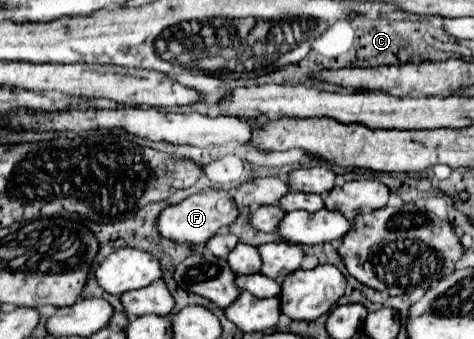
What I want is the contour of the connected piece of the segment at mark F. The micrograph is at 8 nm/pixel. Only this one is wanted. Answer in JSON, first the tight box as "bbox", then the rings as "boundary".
{"bbox":[156,189,238,245],"boundary":[[[208,189],[196,195],[186,197],[176,205],[168,205],[156,219],[158,233],[174,243],[190,243],[190,245],[204,245],[208,237],[212,237],[220,227],[228,227],[238,217],[238,209],[228,191]]]}

